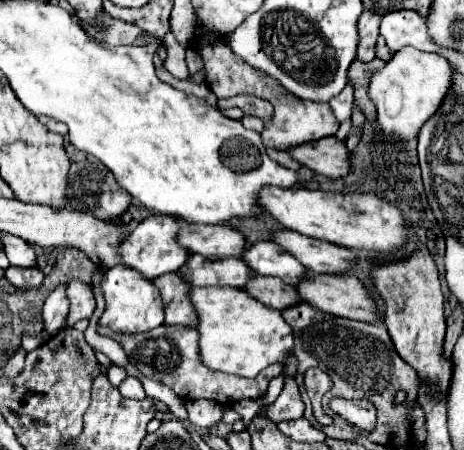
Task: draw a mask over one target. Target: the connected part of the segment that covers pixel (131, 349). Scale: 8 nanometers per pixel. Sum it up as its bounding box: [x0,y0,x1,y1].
[118,325,282,403]

